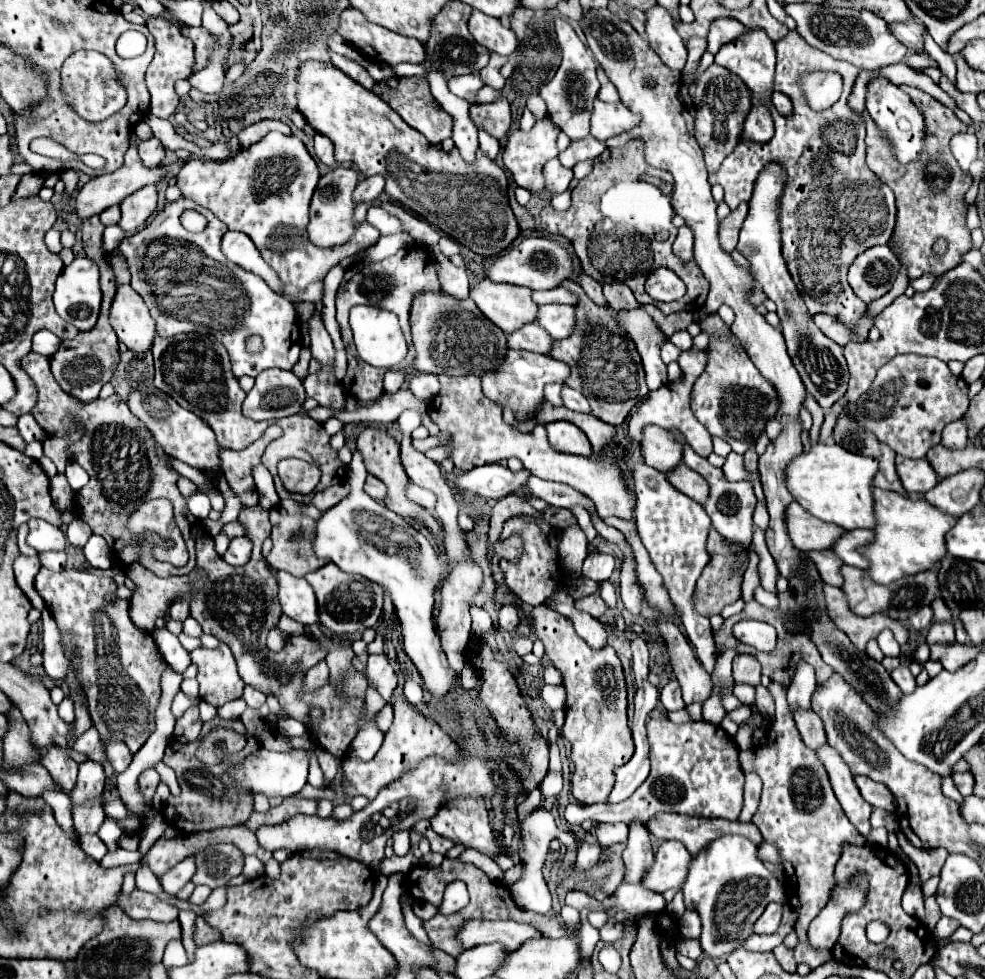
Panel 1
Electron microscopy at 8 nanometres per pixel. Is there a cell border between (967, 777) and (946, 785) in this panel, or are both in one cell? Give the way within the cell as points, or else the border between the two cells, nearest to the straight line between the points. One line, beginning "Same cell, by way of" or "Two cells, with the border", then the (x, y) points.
Two cells, with the border (952, 776), (953, 782), (955, 783), (957, 790), (959, 790), (959, 792), (964, 797)

